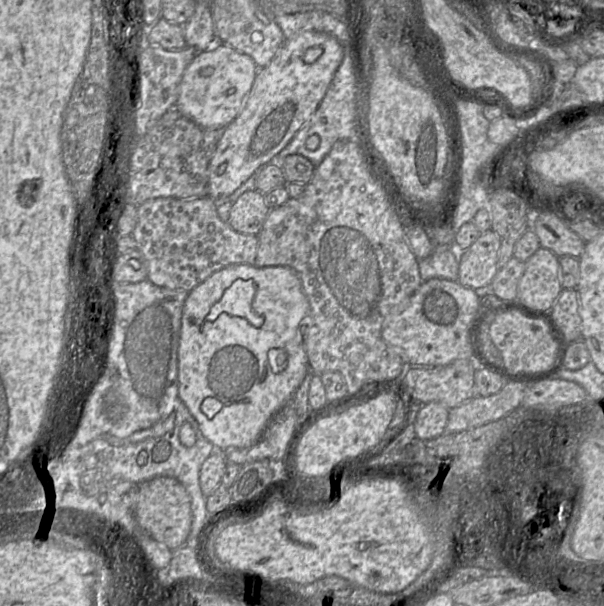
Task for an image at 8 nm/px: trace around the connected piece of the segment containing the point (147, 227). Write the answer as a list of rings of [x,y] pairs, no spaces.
[[[211,197],[150,199],[137,207],[137,224],[132,236],[147,261],[147,279],[159,287],[187,292],[225,267],[239,264],[253,265],[258,248],[257,235],[236,232],[228,223],[220,220],[216,201]]]

